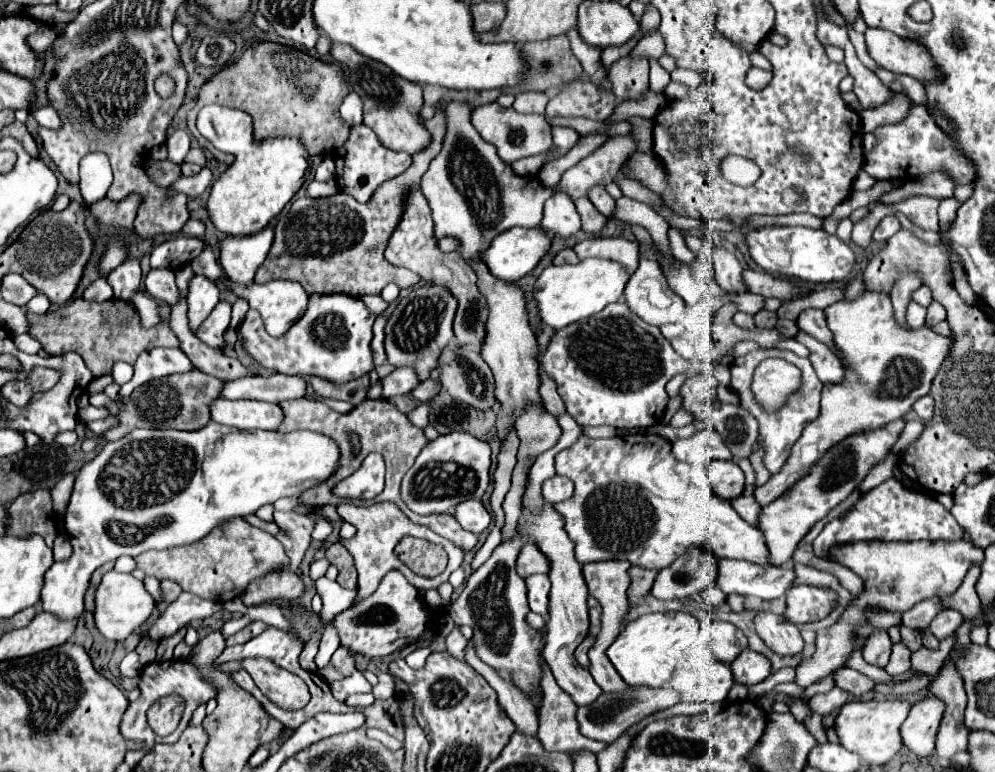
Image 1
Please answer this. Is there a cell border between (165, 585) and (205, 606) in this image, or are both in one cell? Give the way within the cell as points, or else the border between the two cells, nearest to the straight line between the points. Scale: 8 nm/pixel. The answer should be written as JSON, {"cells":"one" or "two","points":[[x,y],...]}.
{"cells":"two","points":[[161,613],[164,613],[165,609],[168,608],[168,606],[172,604],[172,602],[175,602],[180,597],[180,594],[183,591]]}

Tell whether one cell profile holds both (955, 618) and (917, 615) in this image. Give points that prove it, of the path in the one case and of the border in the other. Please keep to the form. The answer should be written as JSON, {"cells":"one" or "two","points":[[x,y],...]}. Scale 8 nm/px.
{"cells":"two","points":[[928,629],[928,626],[933,622],[933,619],[935,619],[937,615],[940,615],[942,612],[947,612],[949,609]]}

